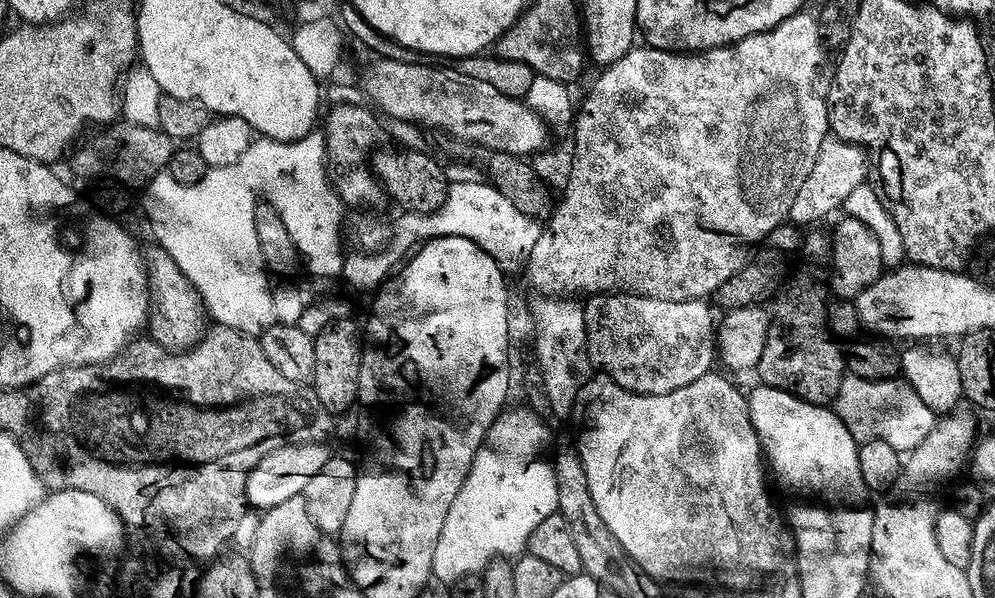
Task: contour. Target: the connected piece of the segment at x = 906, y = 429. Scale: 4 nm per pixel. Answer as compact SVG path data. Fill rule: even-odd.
M845 375L843 382L840 384L839 403L844 403L844 408L856 420L868 424L869 433L875 434L879 439L890 442L902 454L911 453L916 447L924 441L932 425L936 423L937 413L931 412L930 409L914 394L914 390L909 386L907 380L903 378L893 378L891 380L867 380L861 376Z

